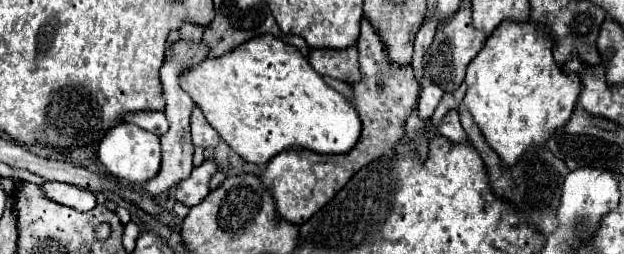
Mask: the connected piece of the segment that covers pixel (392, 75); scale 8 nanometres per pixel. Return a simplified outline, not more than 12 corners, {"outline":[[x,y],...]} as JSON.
{"outline":[[363,19],[361,139],[345,155],[289,149],[261,183],[303,225],[403,137],[419,83]]}

